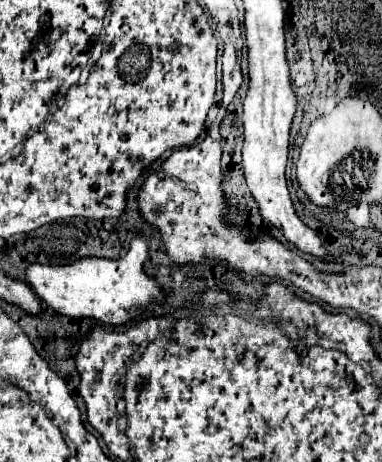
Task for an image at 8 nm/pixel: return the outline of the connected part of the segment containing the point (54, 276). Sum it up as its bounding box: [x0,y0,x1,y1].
[24,235,160,325]

